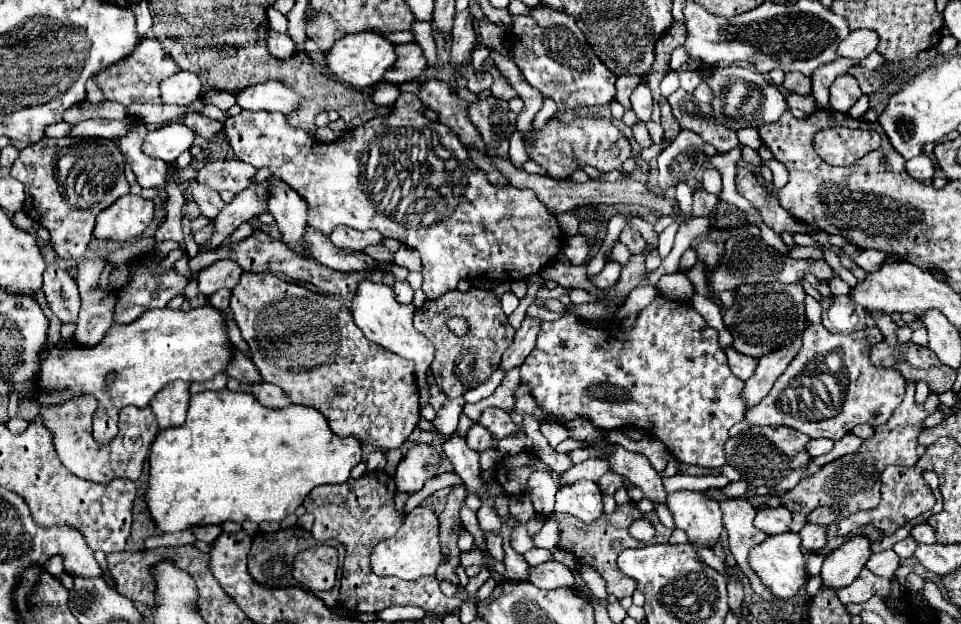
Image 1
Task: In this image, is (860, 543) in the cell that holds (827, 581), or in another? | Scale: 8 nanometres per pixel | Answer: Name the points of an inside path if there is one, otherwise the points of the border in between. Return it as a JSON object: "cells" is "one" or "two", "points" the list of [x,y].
{"cells":"one","points":[[844,564]]}

